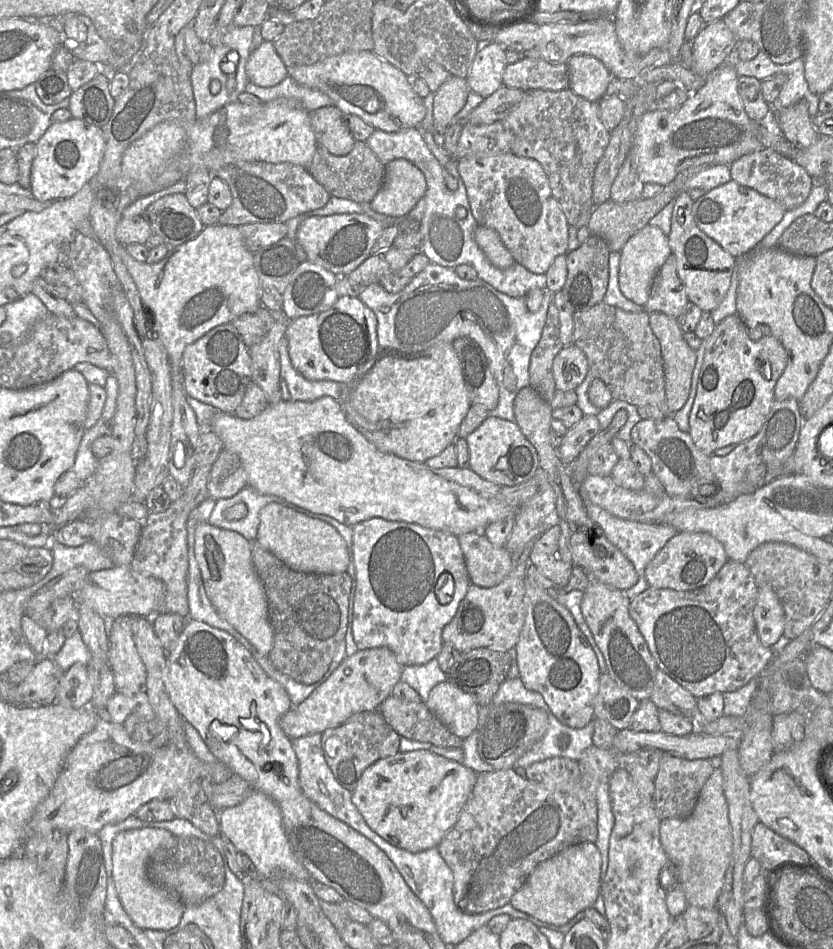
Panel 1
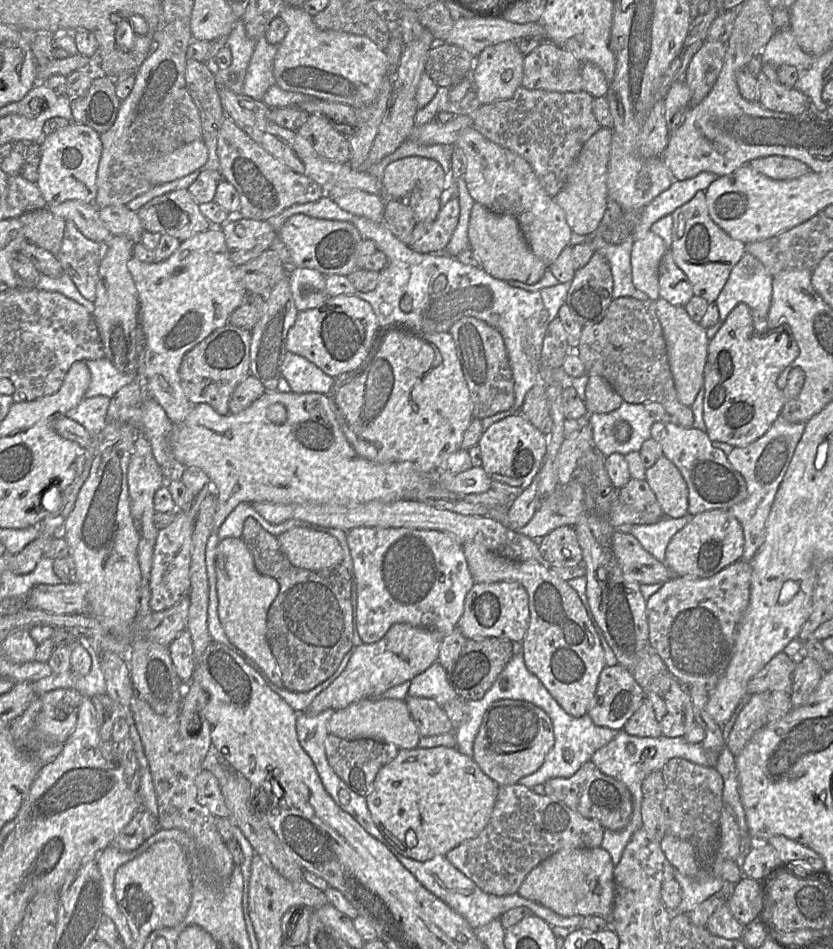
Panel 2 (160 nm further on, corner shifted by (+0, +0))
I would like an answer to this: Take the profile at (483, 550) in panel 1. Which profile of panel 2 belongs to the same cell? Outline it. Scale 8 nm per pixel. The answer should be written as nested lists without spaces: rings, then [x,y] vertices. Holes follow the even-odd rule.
[[[476,541],[462,547],[475,583],[517,582],[527,590],[530,624],[522,641],[525,665],[566,713],[575,718],[586,715],[606,664],[601,641],[578,593],[542,561],[512,561]]]

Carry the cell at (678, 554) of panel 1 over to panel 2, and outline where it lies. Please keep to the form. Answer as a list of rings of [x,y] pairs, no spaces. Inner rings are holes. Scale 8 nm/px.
[[[714,509],[696,514],[670,540],[665,564],[674,577],[712,577],[728,565],[742,559],[744,546],[740,522],[728,509]]]

